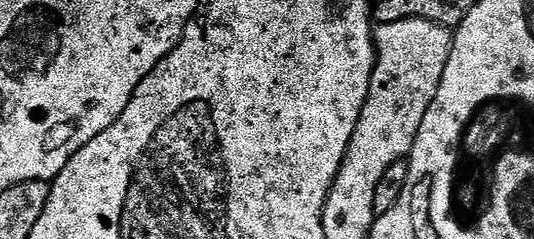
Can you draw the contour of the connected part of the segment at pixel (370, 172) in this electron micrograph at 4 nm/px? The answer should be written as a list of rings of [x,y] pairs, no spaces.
[[[411,17],[408,21],[394,21],[391,25],[379,25],[374,30],[373,36],[377,52],[375,76],[377,95],[368,100],[361,119],[354,129],[351,145],[343,160],[344,168],[350,169],[351,167],[351,175],[340,173],[335,177],[335,182],[331,186],[331,190],[335,192],[333,201],[343,201],[345,197],[349,197],[349,201],[359,203],[361,199],[367,199],[367,203],[369,203],[371,193],[376,193],[379,181],[387,169],[397,161],[410,156],[421,123],[424,122],[425,113],[432,105],[433,99],[436,98],[437,89],[439,89],[441,79],[444,77],[445,65],[451,54],[453,40],[452,34],[444,26],[432,21],[424,21],[422,17]]]

